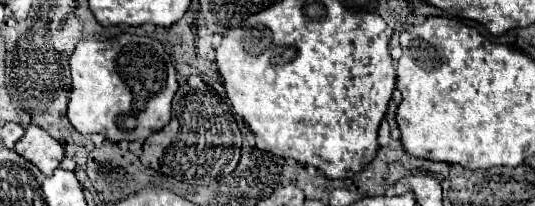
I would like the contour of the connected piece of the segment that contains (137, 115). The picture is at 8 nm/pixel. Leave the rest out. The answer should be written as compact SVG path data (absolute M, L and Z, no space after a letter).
M121 34L113 40L81 40L69 60L71 64L71 98L69 98L69 122L81 134L105 134L109 140L145 140L147 136L159 132L171 120L171 102L179 88L175 66L171 56L165 52L163 44L149 36Z

